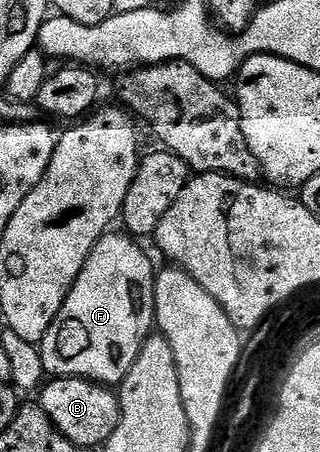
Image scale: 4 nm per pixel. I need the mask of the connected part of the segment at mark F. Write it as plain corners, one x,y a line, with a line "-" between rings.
114,231
98,239
60,314
44,334
40,345
42,361
51,377
75,376
107,386
121,385
144,342
155,331
156,267
137,239

